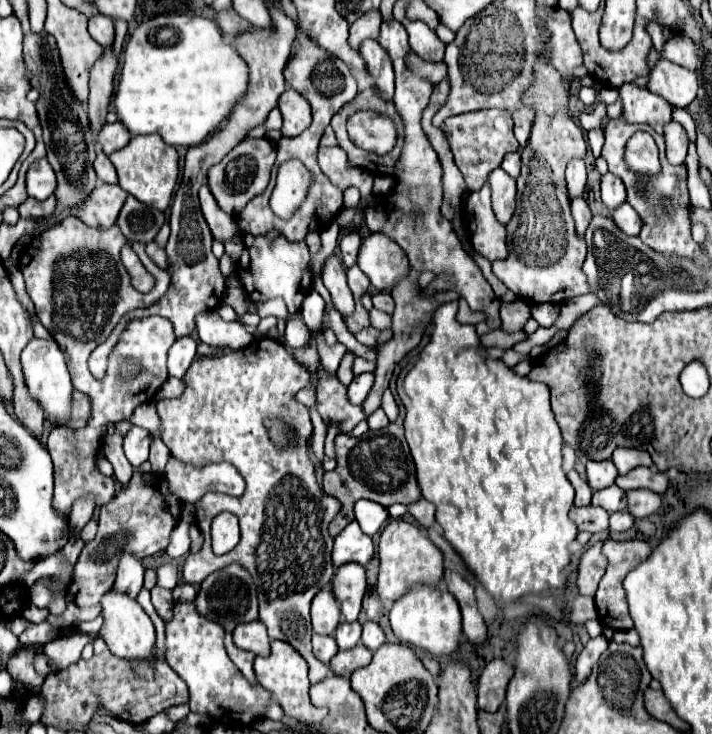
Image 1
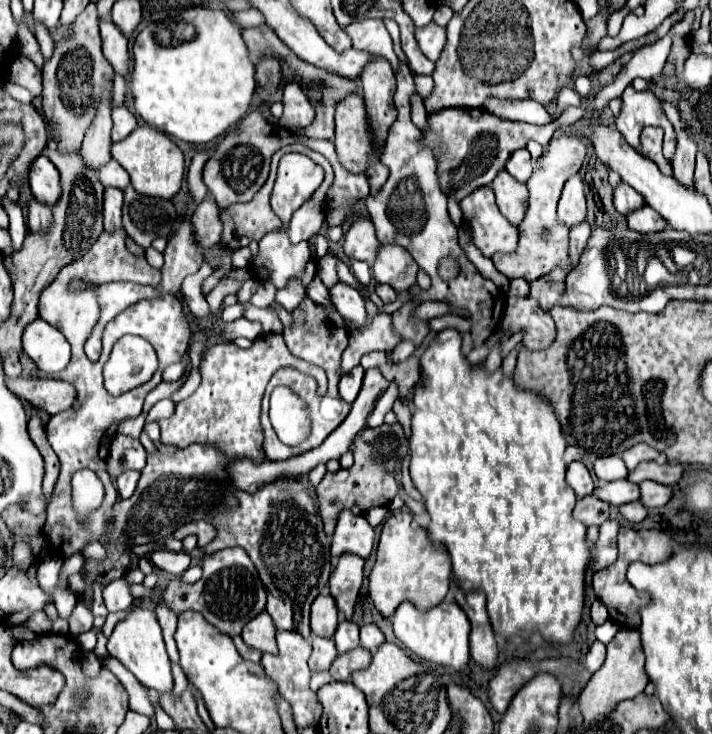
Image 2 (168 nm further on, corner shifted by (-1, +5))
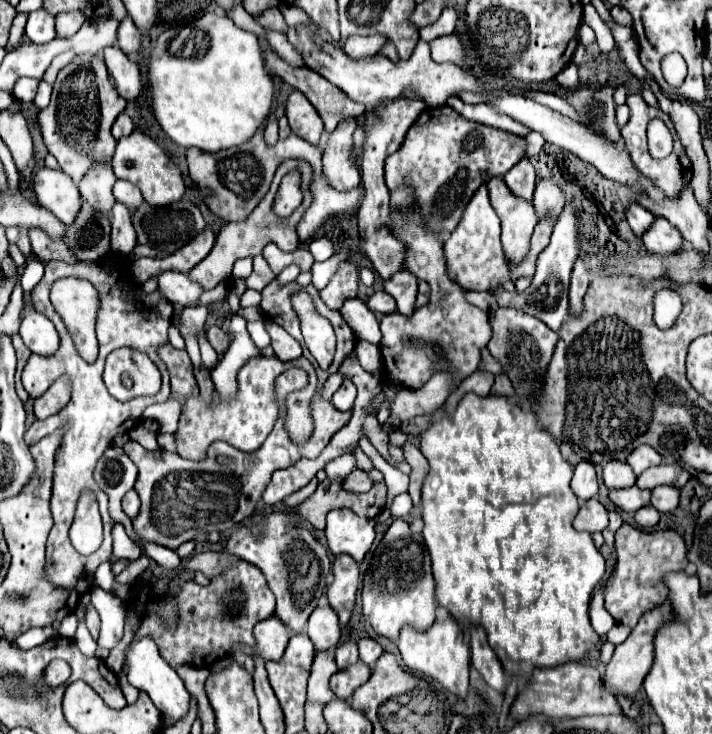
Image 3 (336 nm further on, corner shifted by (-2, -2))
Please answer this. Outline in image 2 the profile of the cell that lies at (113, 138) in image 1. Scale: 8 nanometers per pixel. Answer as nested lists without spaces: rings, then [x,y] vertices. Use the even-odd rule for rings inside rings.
[[[115,107],[113,109],[113,133],[111,133],[113,141],[125,139],[135,127],[137,127],[137,119],[127,107]]]

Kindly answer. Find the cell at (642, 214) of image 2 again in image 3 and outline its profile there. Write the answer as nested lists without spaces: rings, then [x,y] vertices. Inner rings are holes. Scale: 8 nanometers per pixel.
[[[656,218],[652,228],[648,232],[644,232],[642,242],[648,252],[652,252],[656,256],[670,256],[670,254],[676,254],[678,250],[682,250],[684,238],[668,220]]]

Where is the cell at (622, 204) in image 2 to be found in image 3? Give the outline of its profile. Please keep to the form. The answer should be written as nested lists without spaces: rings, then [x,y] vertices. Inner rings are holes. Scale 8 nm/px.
[[[632,204],[628,210],[626,210],[626,218],[628,218],[628,224],[630,224],[630,228],[634,230],[634,234],[640,238],[642,234],[644,234],[644,230],[648,230],[650,226],[652,226],[652,222],[656,220],[656,216],[650,212],[650,210],[646,210],[646,208],[642,208],[640,204]]]

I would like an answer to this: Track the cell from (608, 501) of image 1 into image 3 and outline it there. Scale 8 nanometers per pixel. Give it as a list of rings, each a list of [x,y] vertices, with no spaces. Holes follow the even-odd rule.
[[[624,488],[624,490],[610,490],[610,500],[622,508],[624,512],[636,512],[644,506],[650,504],[650,490],[642,490],[642,488]]]

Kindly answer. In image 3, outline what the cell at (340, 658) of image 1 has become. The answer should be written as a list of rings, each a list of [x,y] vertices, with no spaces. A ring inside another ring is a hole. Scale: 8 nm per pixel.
[[[356,662],[352,666],[348,666],[346,670],[340,670],[336,672],[332,678],[330,678],[330,688],[332,692],[342,698],[342,700],[350,700],[354,690],[358,686],[362,686],[366,680],[370,678],[370,668],[362,662]]]

